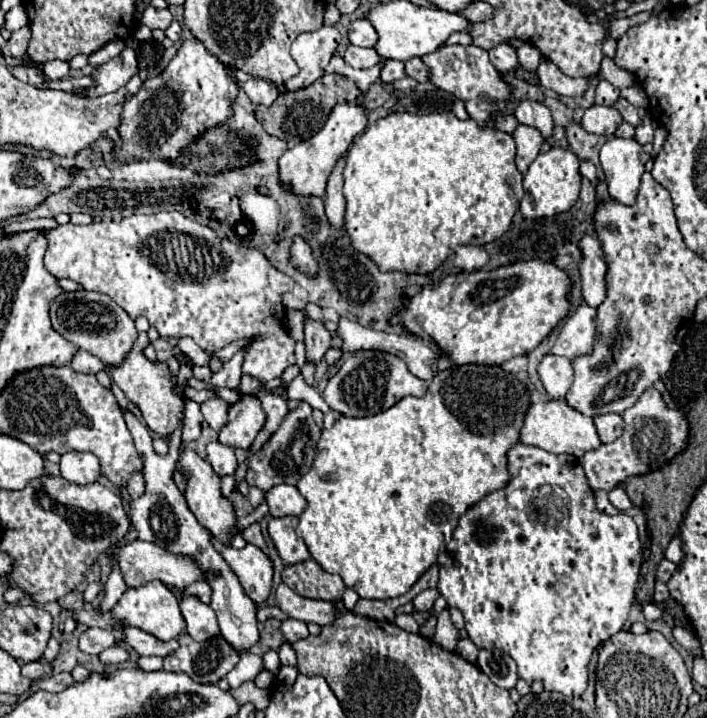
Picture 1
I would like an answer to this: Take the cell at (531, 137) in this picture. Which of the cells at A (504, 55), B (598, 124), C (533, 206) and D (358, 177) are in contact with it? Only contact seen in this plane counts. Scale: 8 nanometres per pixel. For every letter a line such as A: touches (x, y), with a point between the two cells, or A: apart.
A: apart
B: apart
C: touches (531, 164)
D: touches (515, 156)

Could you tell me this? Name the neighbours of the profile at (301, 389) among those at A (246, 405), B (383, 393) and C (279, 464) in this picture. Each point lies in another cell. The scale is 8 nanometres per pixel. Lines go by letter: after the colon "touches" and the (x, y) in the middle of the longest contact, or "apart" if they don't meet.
A: apart
B: touches (326, 403)
C: touches (308, 403)

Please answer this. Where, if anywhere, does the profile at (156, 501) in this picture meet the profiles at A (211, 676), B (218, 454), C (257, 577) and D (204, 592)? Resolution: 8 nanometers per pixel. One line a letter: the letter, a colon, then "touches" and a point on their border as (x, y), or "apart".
A: touches (229, 644)
B: apart
C: touches (233, 571)
D: touches (210, 588)

